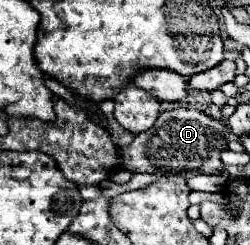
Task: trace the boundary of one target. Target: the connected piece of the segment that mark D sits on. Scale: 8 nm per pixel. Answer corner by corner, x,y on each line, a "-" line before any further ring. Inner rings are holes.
178,105
172,111
160,113
152,129
138,133
128,147
120,149
120,167
130,173
180,175
184,179
194,175
218,175
222,167
220,153
226,149
228,133
230,129
224,123
194,107

